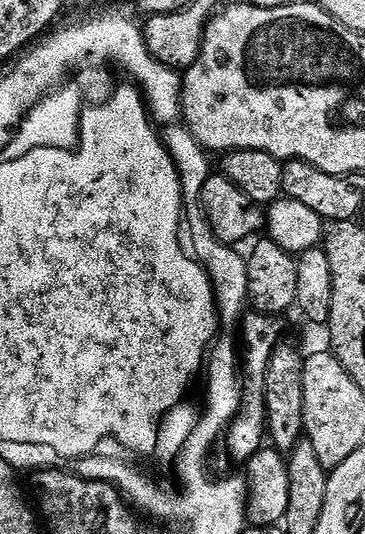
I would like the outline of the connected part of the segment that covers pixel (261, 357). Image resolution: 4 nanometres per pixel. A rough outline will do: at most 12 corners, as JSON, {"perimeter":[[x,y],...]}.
{"perimeter":[[248,310],[241,320],[243,403],[225,432],[246,464],[263,450],[269,357],[278,318]]}

